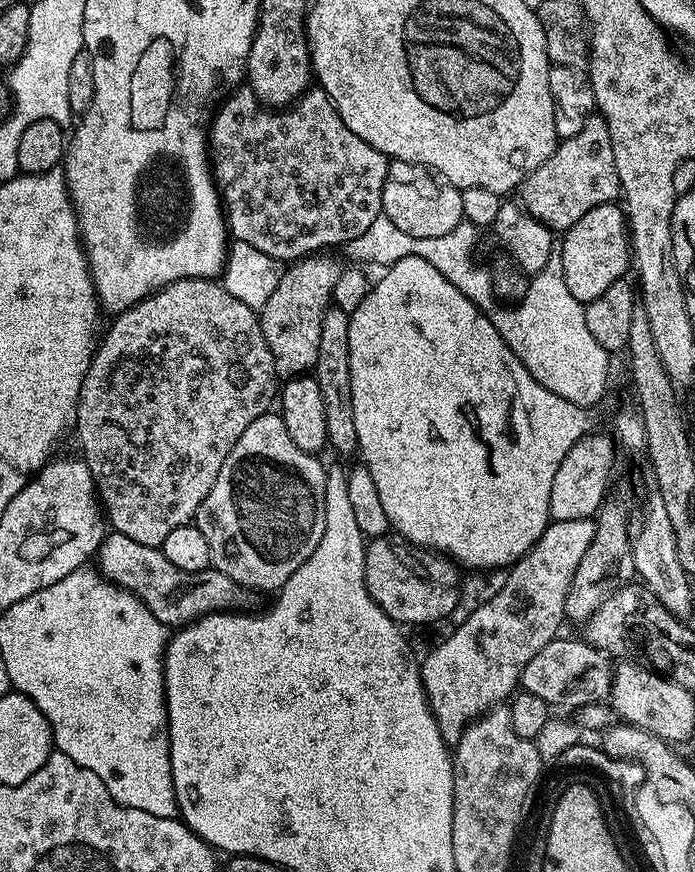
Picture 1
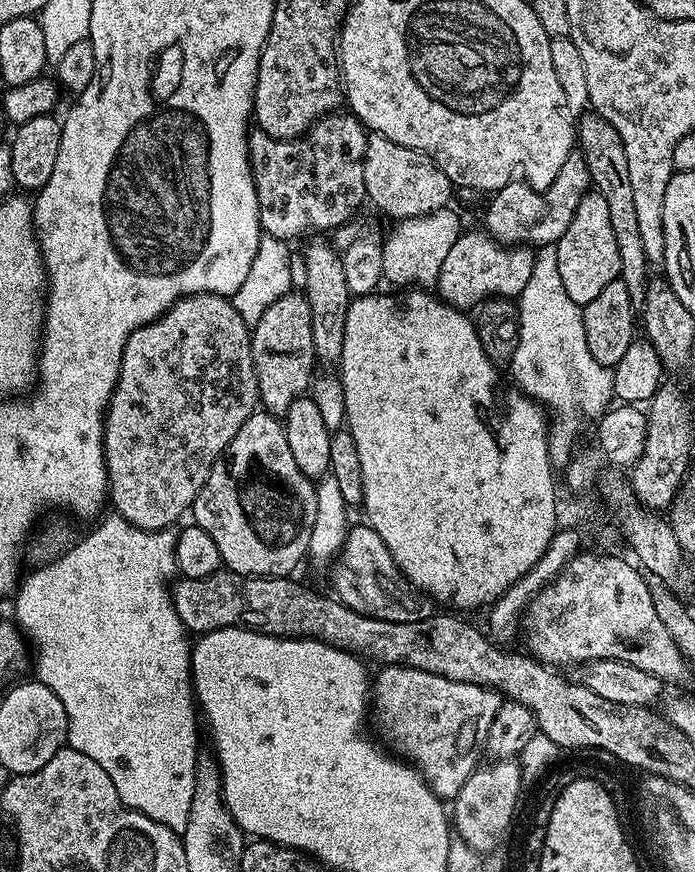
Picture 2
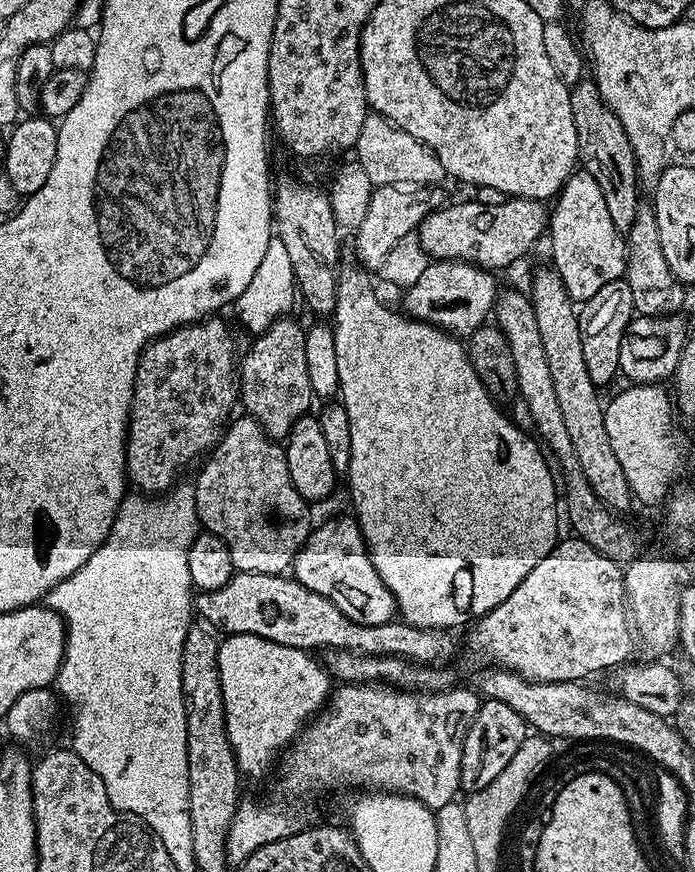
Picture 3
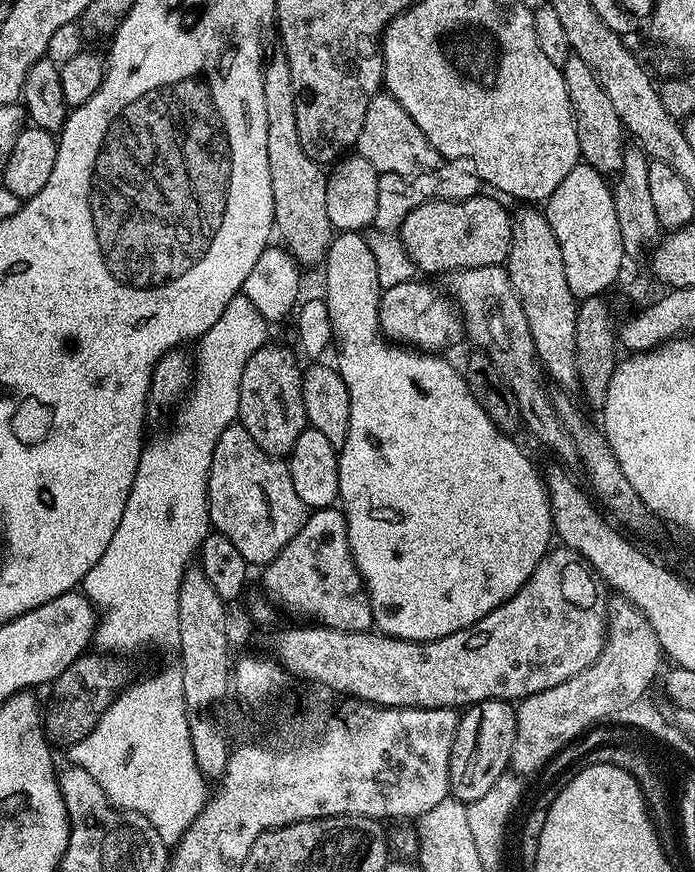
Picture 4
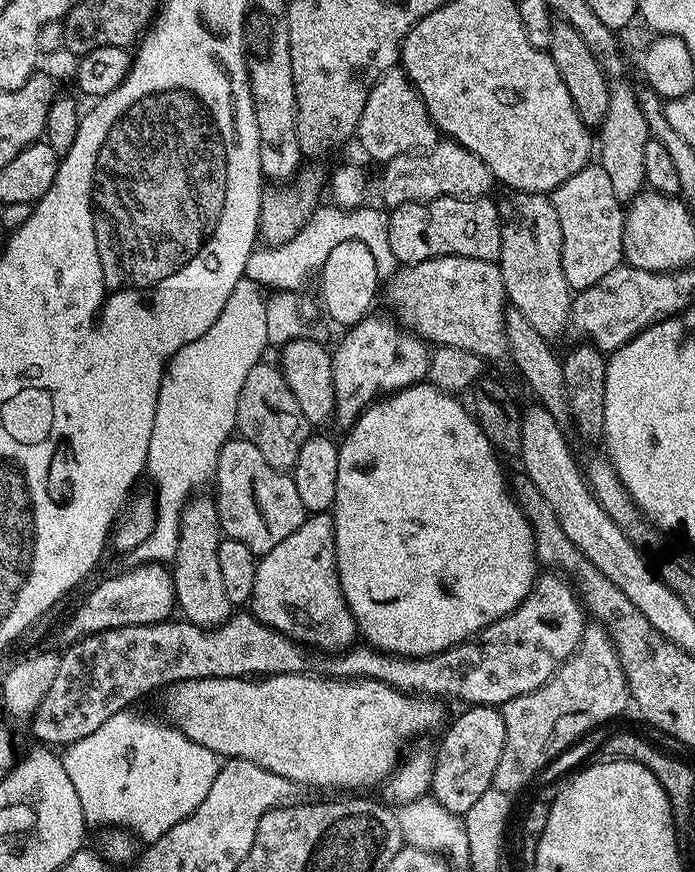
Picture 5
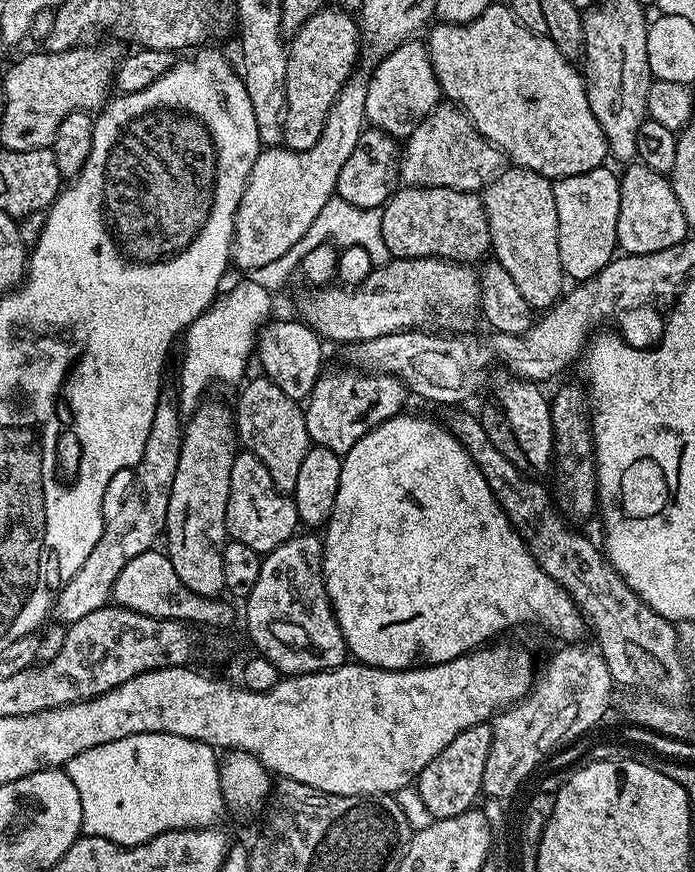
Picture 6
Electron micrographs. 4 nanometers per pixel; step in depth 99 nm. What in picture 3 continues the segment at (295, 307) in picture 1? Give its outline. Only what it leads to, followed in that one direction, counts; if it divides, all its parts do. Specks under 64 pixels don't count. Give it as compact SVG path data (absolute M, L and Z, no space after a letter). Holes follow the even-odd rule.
M292 318L275 320L265 332L259 333L256 340L248 348L248 353L243 353L238 364L238 400L243 411L254 417L258 426L268 436L268 439L277 442L283 441L290 434L294 422L298 418L309 415L312 404L312 372L308 369L308 340L304 332L292 321Z

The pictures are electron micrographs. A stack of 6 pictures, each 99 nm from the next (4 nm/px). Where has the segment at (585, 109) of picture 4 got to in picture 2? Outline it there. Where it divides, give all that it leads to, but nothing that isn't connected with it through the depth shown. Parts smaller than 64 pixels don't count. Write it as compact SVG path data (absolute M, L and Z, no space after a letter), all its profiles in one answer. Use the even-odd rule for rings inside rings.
M588 110L578 120L578 152L584 157L590 176L592 188L606 198L606 207L610 209L610 226L614 229L614 242L618 242L620 275L618 277L630 290L630 302L633 309L643 309L646 290L650 279L650 265L646 250L642 250L642 237L638 231L638 217L634 211L634 194L630 187L630 170L626 166L626 150L618 130L606 122L597 112Z

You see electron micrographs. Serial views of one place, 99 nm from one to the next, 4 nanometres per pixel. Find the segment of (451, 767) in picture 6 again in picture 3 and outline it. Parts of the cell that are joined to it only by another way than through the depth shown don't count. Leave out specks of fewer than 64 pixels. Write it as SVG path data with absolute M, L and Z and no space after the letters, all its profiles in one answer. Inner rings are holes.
M485 699L480 705L474 722L466 730L466 738L462 742L462 770L460 771L460 792L471 794L488 788L503 768L508 765L510 758L518 746L530 734L528 723L518 714L518 710L510 710L506 702Z

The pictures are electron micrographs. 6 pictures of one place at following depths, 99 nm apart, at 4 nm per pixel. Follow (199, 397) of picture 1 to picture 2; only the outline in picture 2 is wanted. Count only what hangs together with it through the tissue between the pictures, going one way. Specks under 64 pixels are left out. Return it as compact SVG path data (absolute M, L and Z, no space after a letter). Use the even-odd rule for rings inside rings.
M199 292L193 296L183 296L170 310L166 310L154 322L134 330L124 347L122 366L118 374L118 382L114 386L114 394L108 403L108 410L104 413L104 461L108 471L108 494L110 504L113 504L115 515L126 518L134 526L147 532L156 532L159 528L172 528L180 515L187 513L196 501L196 495L202 490L210 470L217 458L230 446L234 434L242 430L242 422L250 418L257 411L260 404L260 391L256 367L252 357L252 333L250 326L242 322L242 314L238 314L235 303L229 297Z

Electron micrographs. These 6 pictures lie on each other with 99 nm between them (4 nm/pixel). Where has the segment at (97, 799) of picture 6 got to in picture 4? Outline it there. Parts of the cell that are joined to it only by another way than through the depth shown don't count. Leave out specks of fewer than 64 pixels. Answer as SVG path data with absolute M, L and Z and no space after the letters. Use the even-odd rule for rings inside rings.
M179 667L164 668L137 684L129 683L102 714L98 726L67 749L69 761L102 786L114 807L145 816L169 846L180 841L210 795L194 758L188 713Z

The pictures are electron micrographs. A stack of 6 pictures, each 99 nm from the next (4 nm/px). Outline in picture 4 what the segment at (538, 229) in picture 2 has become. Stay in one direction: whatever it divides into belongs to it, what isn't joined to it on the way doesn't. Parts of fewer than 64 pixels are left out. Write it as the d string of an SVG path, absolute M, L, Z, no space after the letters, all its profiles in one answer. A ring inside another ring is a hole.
M477 194L465 200L426 200L422 206L410 210L398 229L402 246L406 246L406 254L410 254L412 264L423 272L462 272L474 266L494 266L504 264L508 259L510 242L512 241L512 218L509 209L504 209L496 200L485 194Z

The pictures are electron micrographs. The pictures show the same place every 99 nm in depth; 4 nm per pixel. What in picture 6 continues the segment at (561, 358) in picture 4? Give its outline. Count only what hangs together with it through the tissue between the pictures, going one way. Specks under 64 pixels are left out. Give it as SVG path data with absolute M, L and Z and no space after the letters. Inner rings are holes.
M508 166L497 172L482 190L486 222L490 228L491 255L506 269L506 274L514 278L522 298L526 298L534 310L551 308L566 288L566 277L558 258L558 206L554 206L552 186L553 181L549 177L530 172L527 168Z

